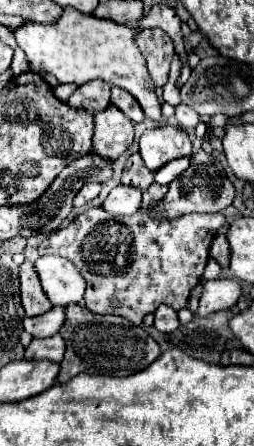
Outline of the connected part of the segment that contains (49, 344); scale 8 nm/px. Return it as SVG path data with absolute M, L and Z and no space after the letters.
M51 335L45 339L33 339L25 349L25 359L47 359L59 363L65 353L65 343L61 335Z

